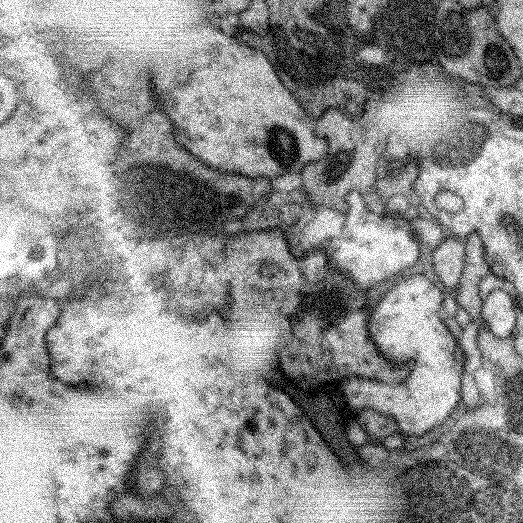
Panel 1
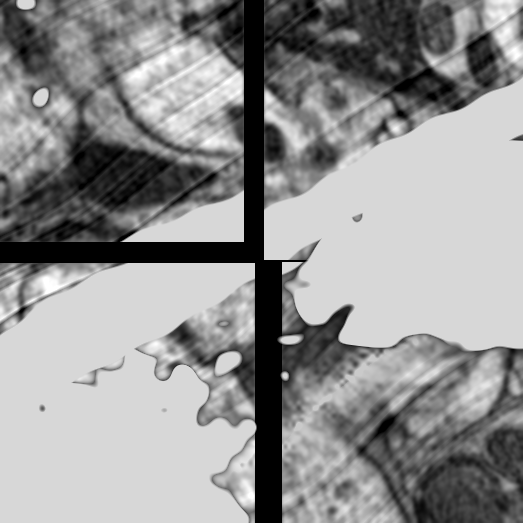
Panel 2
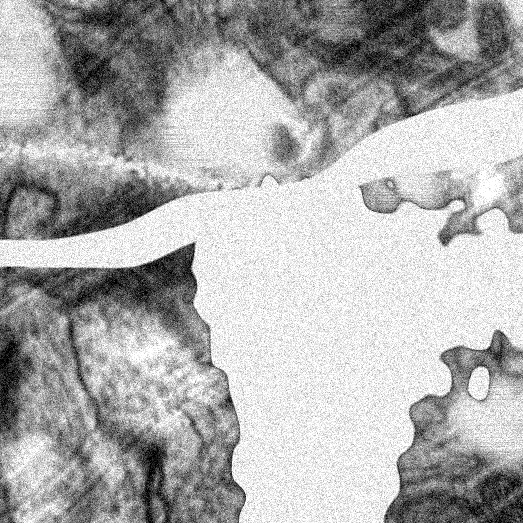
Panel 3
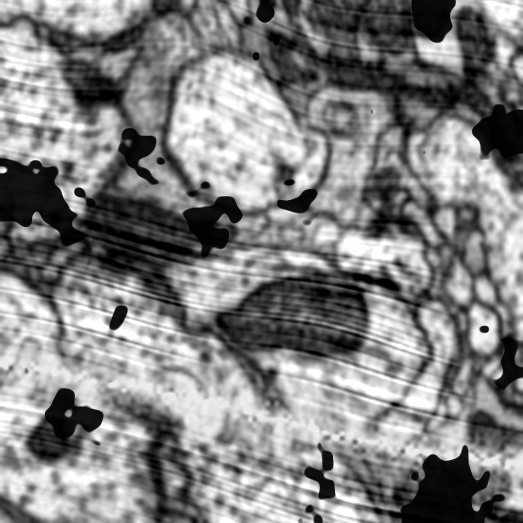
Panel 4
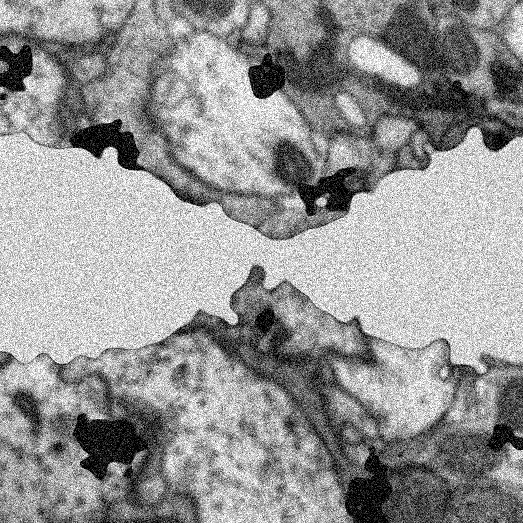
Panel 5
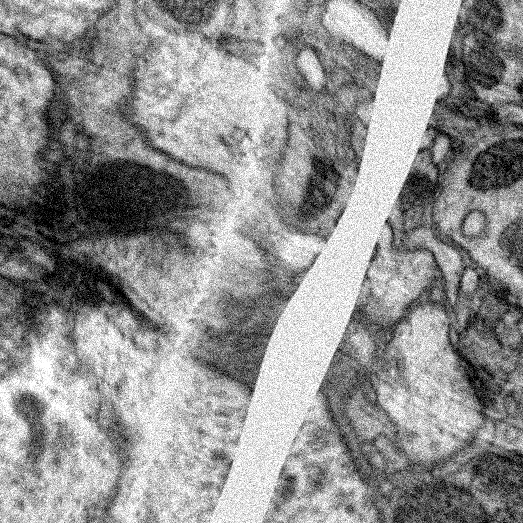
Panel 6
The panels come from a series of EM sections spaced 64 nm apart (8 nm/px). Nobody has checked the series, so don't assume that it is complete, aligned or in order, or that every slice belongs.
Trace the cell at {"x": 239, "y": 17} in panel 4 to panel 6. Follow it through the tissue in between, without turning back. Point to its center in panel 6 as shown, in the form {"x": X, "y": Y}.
{"x": 245, "y": 24}

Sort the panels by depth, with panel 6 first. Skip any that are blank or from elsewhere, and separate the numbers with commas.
6, 5, 1, 2, 3, 4

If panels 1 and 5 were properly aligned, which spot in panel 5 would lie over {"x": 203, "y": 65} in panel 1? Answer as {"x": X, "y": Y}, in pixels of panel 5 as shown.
{"x": 207, "y": 83}

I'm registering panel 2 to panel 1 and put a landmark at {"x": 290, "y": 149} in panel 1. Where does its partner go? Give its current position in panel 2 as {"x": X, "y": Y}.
{"x": 268, "y": 142}

